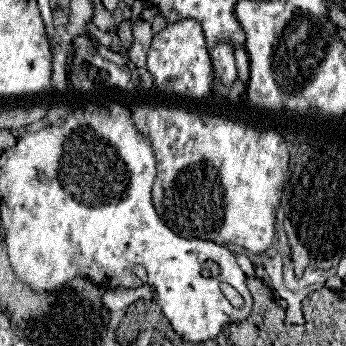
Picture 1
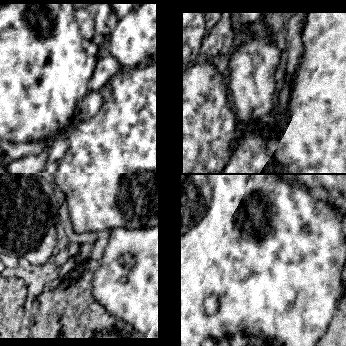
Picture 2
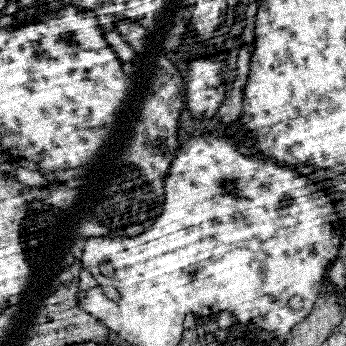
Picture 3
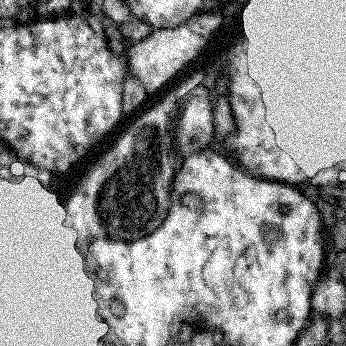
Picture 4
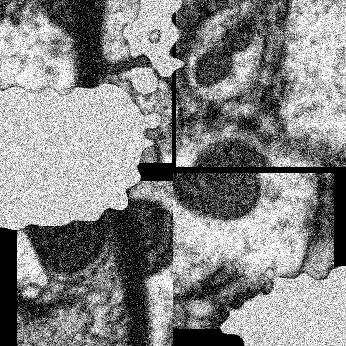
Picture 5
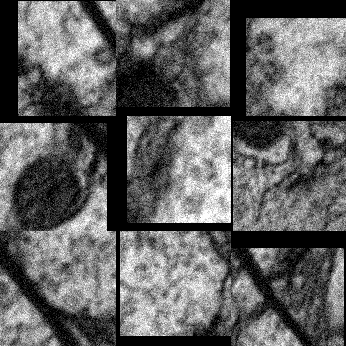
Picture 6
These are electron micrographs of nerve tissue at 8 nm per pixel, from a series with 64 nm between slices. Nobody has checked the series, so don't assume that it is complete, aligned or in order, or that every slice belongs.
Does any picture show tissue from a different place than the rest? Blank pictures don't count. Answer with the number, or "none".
none

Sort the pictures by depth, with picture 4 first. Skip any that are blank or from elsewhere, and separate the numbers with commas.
4, 6, 3, 2, 1, 5

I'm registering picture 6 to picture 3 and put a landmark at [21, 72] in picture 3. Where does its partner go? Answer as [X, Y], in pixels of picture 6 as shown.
[135, 260]

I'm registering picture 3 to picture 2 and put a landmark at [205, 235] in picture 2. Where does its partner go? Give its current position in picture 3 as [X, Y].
[162, 239]

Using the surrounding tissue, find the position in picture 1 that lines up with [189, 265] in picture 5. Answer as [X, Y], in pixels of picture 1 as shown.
[124, 256]

